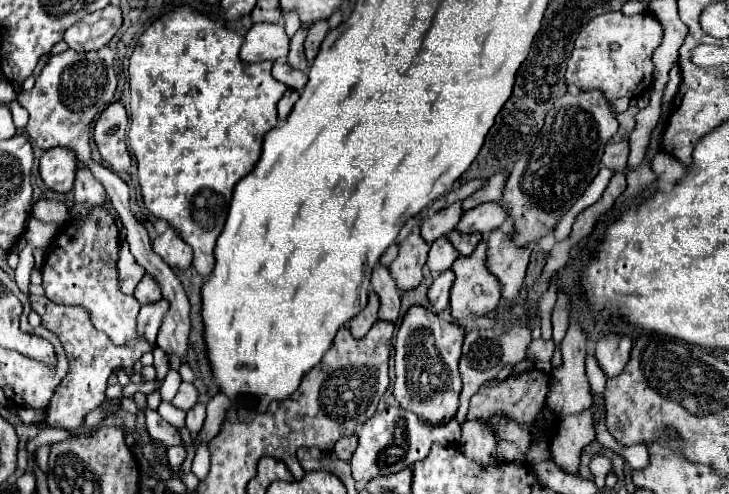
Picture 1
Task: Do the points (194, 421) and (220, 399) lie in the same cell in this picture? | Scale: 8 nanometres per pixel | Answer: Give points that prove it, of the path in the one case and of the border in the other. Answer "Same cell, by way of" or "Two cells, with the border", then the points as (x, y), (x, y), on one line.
Two cells, with the border (198, 433), (202, 431), (202, 428), (204, 427), (206, 421), (207, 405)

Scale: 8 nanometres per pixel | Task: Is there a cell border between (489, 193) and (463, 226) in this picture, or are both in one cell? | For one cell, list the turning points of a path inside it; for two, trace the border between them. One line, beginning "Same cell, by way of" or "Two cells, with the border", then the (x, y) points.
Two cells, with the border (463, 211), (472, 210), (472, 208), (480, 207), (482, 204), (499, 203)

